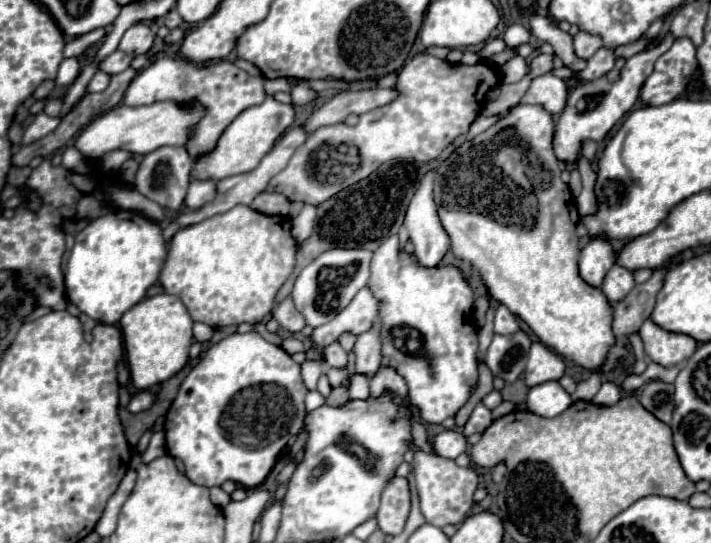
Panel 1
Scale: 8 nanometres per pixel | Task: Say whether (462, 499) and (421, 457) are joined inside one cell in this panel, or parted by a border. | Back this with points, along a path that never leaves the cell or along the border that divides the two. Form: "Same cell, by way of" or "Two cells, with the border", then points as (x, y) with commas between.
Same cell, by way of (452, 499), (445, 494)

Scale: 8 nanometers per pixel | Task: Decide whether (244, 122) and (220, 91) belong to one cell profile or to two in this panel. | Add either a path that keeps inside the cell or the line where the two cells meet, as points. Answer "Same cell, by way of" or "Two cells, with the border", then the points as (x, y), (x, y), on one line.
Two cells, with the border (220, 136), (224, 132), (225, 127), (228, 127), (228, 124), (240, 112), (250, 108), (250, 106), (257, 106), (264, 102)

